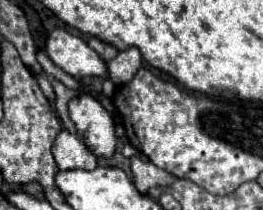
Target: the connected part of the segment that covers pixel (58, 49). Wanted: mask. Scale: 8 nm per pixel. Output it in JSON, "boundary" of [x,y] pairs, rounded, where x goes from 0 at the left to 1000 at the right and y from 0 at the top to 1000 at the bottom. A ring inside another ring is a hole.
{"boundary":[[[209,138],[171,214],[171,252],[186,281],[232,319],[247,348],[308,376],[308,367],[414,367],[407,300],[376,281],[308,176],[278,167],[247,138]]]}

